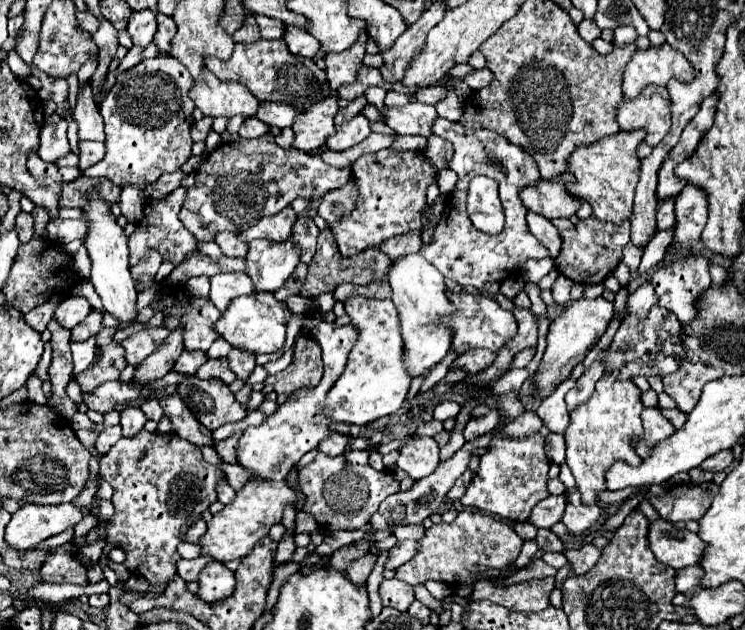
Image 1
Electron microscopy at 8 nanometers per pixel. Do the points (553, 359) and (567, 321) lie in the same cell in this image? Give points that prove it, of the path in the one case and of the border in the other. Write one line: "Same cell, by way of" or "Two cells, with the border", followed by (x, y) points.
Same cell, by way of (569, 335)

